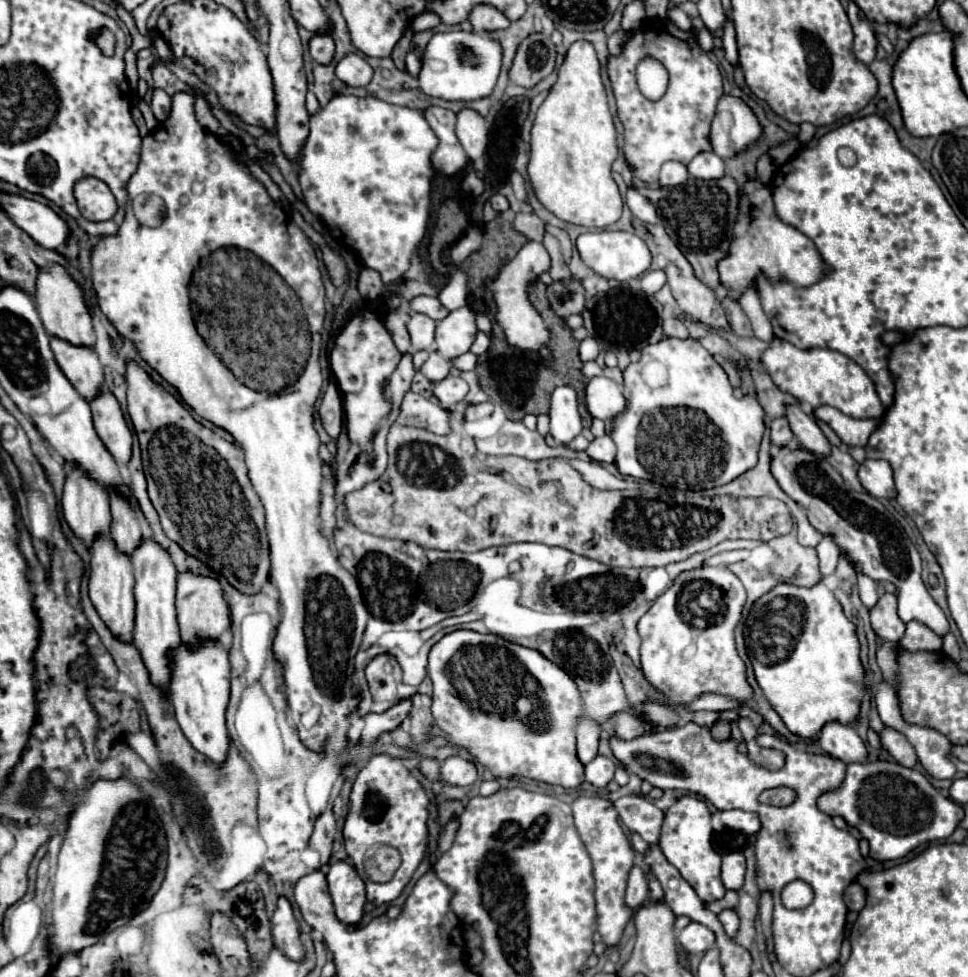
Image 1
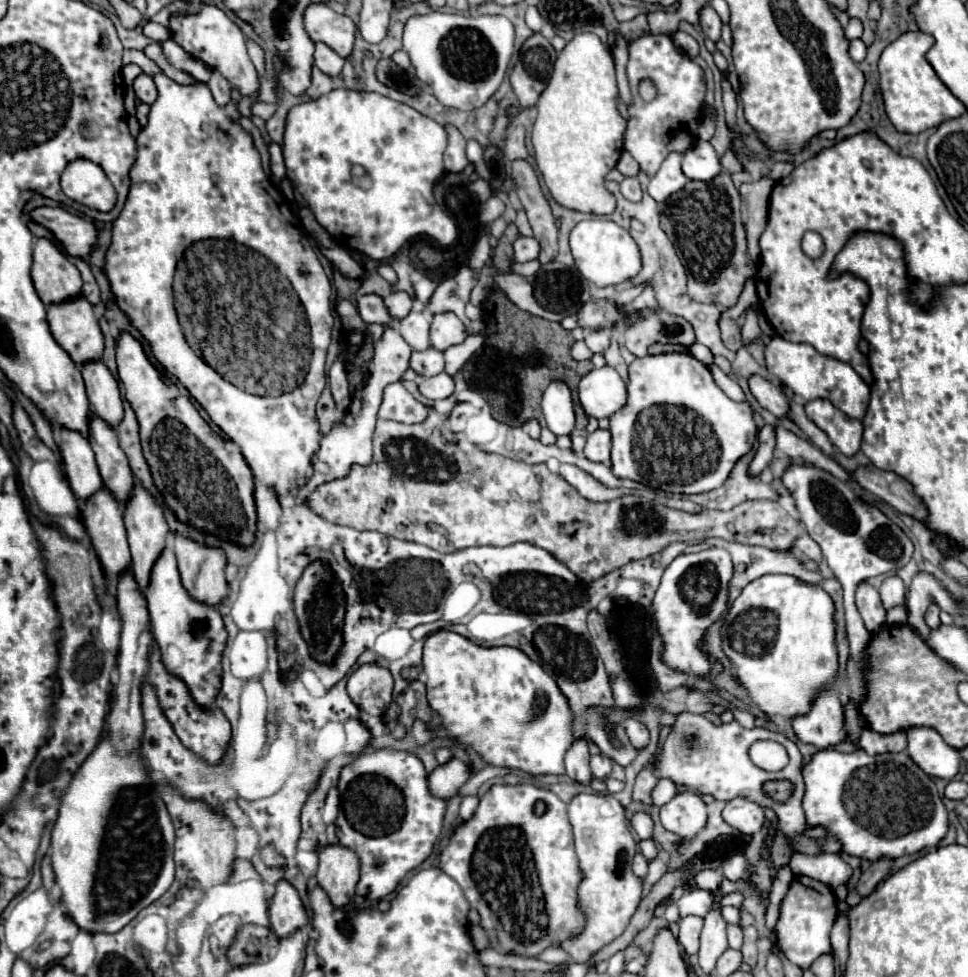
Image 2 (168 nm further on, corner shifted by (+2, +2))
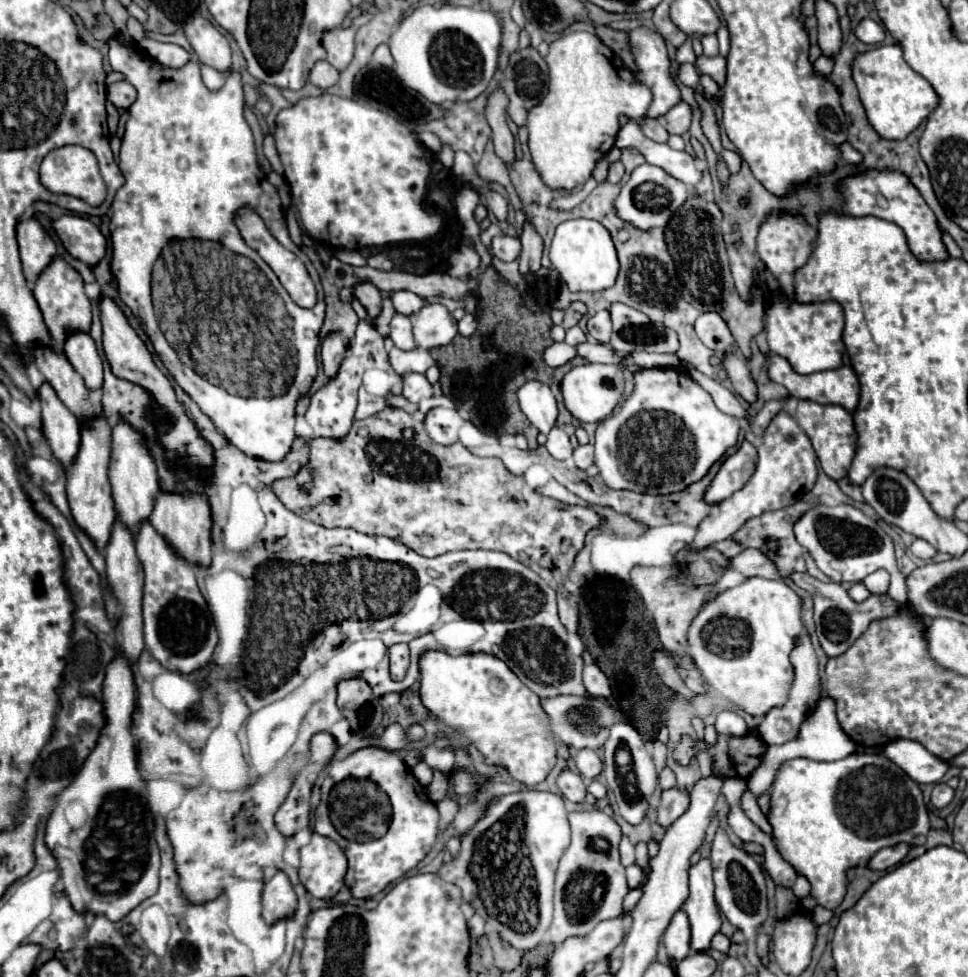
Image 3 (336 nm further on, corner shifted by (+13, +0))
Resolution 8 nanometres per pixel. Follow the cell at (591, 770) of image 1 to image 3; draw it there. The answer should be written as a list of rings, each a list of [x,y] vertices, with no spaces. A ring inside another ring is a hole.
[[[580,749],[574,761],[576,761],[578,773],[584,779],[594,779],[594,777],[598,777],[602,773],[602,761],[596,755],[596,751],[592,751],[592,749]]]

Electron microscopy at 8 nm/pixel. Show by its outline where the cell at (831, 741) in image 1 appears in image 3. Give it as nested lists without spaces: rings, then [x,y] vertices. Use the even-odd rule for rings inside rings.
[[[804,633],[798,641],[796,641],[796,647],[790,655],[792,659],[792,665],[794,665],[794,683],[792,683],[792,689],[790,689],[790,697],[788,697],[788,703],[784,707],[774,707],[768,711],[768,715],[764,717],[764,721],[760,723],[758,731],[762,735],[762,739],[768,743],[768,745],[782,745],[782,743],[788,743],[792,739],[798,737],[798,729],[800,725],[804,723],[806,715],[810,715],[810,711],[816,707],[816,703],[820,701],[820,675],[818,675],[818,659],[816,659],[816,653],[812,649],[812,643],[810,643],[810,637],[808,633]]]

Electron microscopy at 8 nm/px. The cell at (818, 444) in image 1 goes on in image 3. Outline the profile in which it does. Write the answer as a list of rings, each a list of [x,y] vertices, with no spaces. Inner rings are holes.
[[[728,351],[728,353],[724,355],[722,363],[724,363],[724,367],[726,367],[726,373],[728,373],[730,381],[732,381],[734,391],[736,391],[744,401],[754,403],[754,401],[758,399],[758,387],[756,387],[756,383],[754,383],[754,379],[752,379],[752,375],[750,375],[750,371],[748,371],[742,355],[738,355],[736,351]]]

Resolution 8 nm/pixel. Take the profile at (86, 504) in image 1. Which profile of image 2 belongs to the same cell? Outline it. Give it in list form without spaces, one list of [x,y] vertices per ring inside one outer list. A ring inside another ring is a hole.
[[[61,427],[59,429],[59,451],[63,455],[65,473],[75,491],[75,497],[85,501],[87,497],[91,497],[91,493],[101,489],[103,481],[95,465],[95,453],[87,437],[83,437],[79,431]]]

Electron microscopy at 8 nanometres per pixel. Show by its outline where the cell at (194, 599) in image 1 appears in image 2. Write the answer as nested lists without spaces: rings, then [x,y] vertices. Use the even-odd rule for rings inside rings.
[[[175,533],[173,535],[173,549],[177,555],[183,585],[191,593],[191,597],[195,597],[197,601],[209,603],[209,605],[219,605],[229,595],[229,585],[225,581],[225,563],[227,561],[225,561],[223,547],[209,547],[209,545],[193,541],[191,537]]]

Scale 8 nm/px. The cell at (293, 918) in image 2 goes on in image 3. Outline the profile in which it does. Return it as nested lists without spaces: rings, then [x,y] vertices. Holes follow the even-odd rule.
[[[278,871],[270,881],[264,883],[262,893],[262,917],[266,923],[276,923],[280,919],[290,919],[296,913],[296,893],[288,877]]]

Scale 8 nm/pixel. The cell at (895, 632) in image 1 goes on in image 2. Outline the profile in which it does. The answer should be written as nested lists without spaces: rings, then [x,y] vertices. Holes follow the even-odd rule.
[[[897,575],[885,577],[879,587],[879,593],[881,593],[881,601],[883,601],[885,609],[893,609],[893,607],[905,603],[905,583]]]

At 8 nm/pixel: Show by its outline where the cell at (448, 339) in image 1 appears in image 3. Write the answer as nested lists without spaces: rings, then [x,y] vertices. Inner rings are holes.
[[[426,305],[418,311],[418,317],[414,317],[414,339],[418,347],[442,347],[448,345],[456,335],[456,319],[444,305]]]

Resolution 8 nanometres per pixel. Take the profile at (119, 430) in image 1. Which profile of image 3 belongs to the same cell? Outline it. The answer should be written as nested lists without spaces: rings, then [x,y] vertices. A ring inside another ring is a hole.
[[[72,333],[64,343],[64,355],[72,363],[74,371],[84,379],[88,391],[100,391],[104,385],[102,359],[96,345],[86,333]]]

